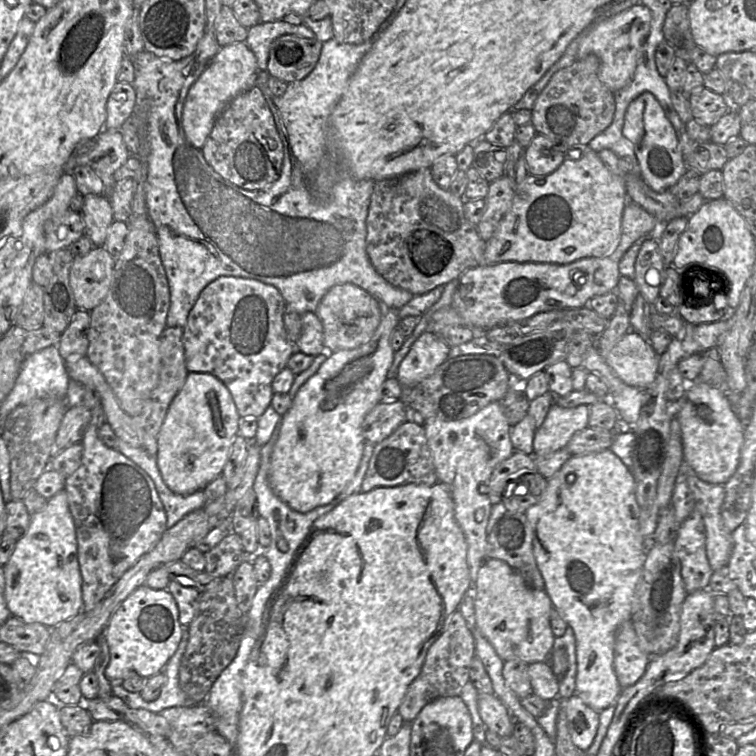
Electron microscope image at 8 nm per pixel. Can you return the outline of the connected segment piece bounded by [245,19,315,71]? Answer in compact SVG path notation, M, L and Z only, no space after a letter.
M283 19L272 22L260 22L247 29L245 43L254 53L259 70L266 71L271 44L276 38L285 34L307 39L315 38L313 31L305 24L293 25L283 21Z

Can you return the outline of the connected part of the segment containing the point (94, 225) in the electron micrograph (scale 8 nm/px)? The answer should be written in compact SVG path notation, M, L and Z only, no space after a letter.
M86 195L81 210L86 233L94 246L104 246L108 230L114 222L113 209L107 195Z

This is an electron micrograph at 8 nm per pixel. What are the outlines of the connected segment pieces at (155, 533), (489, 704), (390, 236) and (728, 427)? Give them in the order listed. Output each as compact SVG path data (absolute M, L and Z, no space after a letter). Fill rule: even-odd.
M103 406L92 409L91 415L82 439L81 463L67 477L64 487L76 529L83 611L93 610L123 574L156 546L167 529L166 512L153 480L100 439L99 429L106 421Z
M478 694L478 711L486 728L499 737L512 736L514 725L501 700L493 694Z
M430 168L376 181L366 219L366 252L377 273L395 287L413 295L422 295L458 279L466 270L479 266L486 242L479 236L476 226L466 219L464 202L465 199L441 189L433 180ZM418 230L434 233L428 236L435 242L434 236L452 245L452 258L439 274L424 274L411 258L408 239Z
M696 381L687 384L682 399L675 406L675 417L681 431L683 461L701 480L711 484L724 485L735 473L739 464L746 425L733 412L724 390Z

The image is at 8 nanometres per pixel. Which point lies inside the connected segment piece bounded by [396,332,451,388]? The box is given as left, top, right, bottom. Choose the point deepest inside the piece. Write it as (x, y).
(430, 351)

